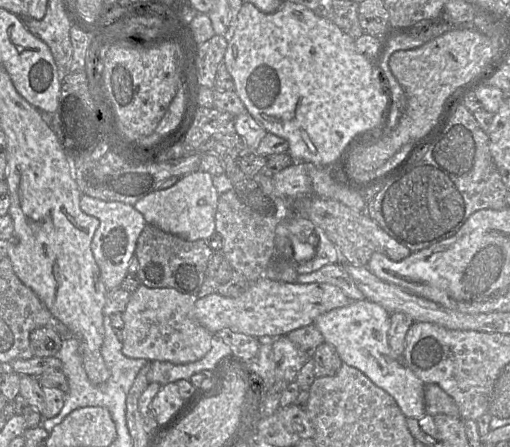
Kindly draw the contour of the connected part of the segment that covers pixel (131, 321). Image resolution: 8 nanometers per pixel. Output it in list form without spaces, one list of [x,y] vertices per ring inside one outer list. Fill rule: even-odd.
[[[140,284],[131,293],[122,312],[122,353],[128,358],[172,364],[187,364],[201,359],[211,349],[212,334],[192,318],[196,301],[196,294],[182,293],[174,288],[149,288]]]

